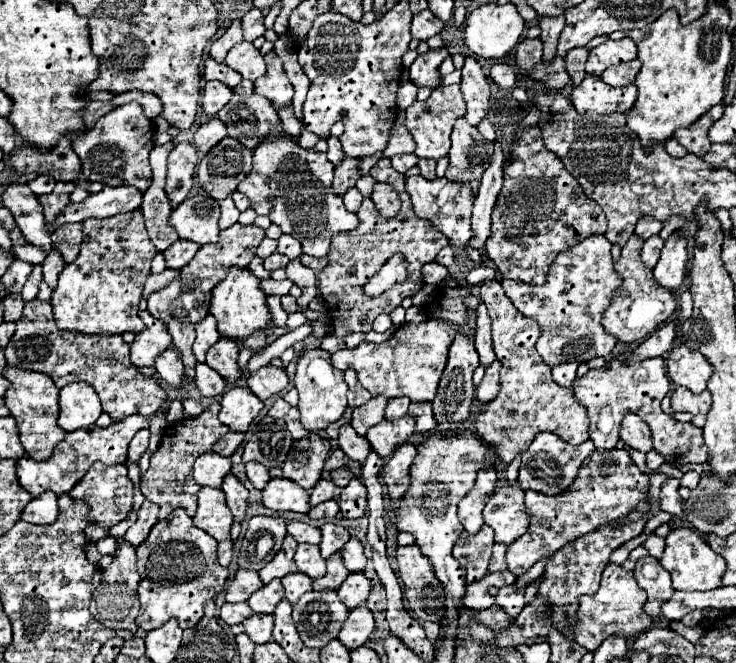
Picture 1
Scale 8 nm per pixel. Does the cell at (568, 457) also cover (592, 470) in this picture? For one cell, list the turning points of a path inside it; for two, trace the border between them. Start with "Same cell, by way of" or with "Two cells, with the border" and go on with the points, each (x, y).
Two cells, with the border (525, 493), (534, 491), (546, 496), (559, 496), (569, 492), (577, 480), (580, 468), (587, 459), (590, 459), (590, 456), (593, 456), (596, 450)

